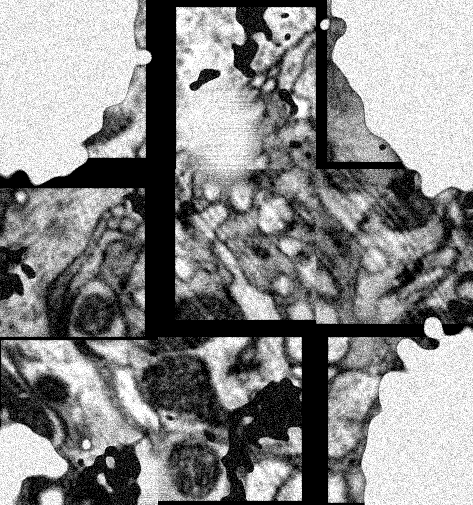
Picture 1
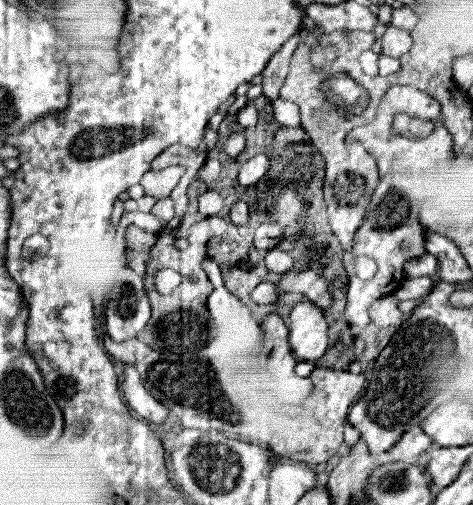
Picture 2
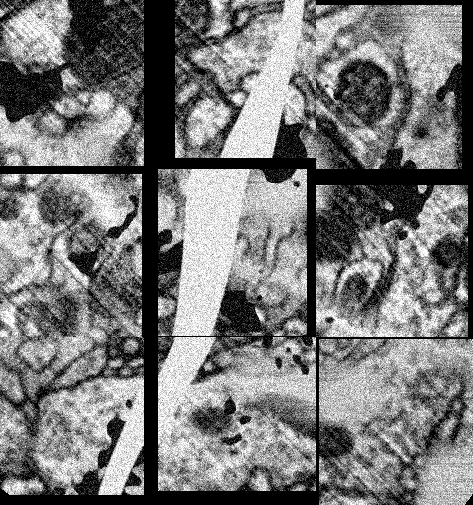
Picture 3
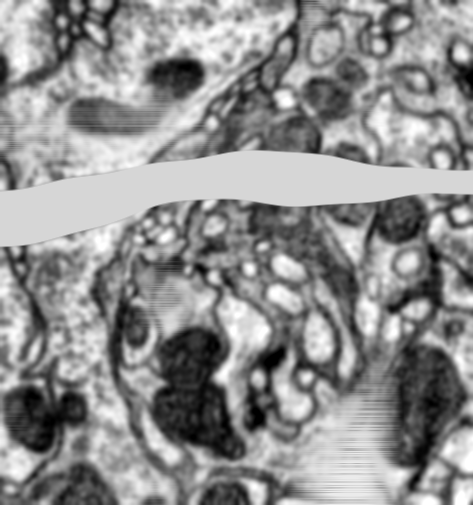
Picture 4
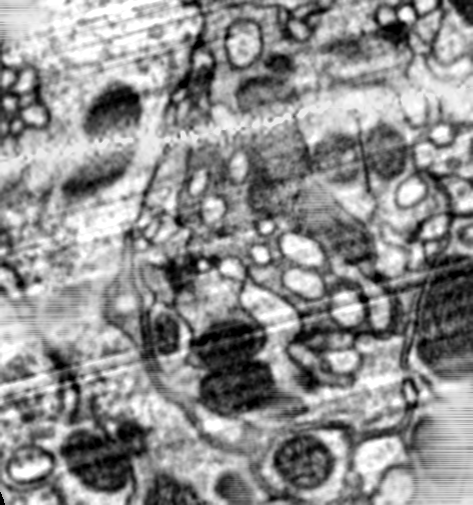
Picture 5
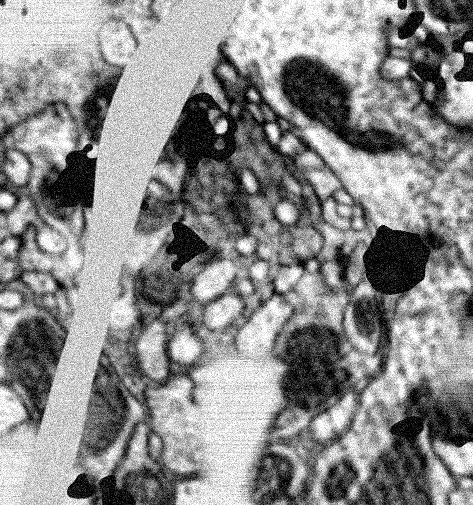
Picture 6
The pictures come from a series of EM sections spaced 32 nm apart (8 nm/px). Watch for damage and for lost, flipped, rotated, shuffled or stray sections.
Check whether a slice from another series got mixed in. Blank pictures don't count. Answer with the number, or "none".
none

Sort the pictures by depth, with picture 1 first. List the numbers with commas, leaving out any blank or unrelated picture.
1, 2, 3, 4, 5, 6

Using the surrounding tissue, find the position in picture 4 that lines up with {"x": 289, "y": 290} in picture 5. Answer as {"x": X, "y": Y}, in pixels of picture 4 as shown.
{"x": 270, "y": 302}

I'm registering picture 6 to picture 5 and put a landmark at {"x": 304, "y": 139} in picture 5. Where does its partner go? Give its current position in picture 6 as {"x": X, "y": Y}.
{"x": 180, "y": 178}

